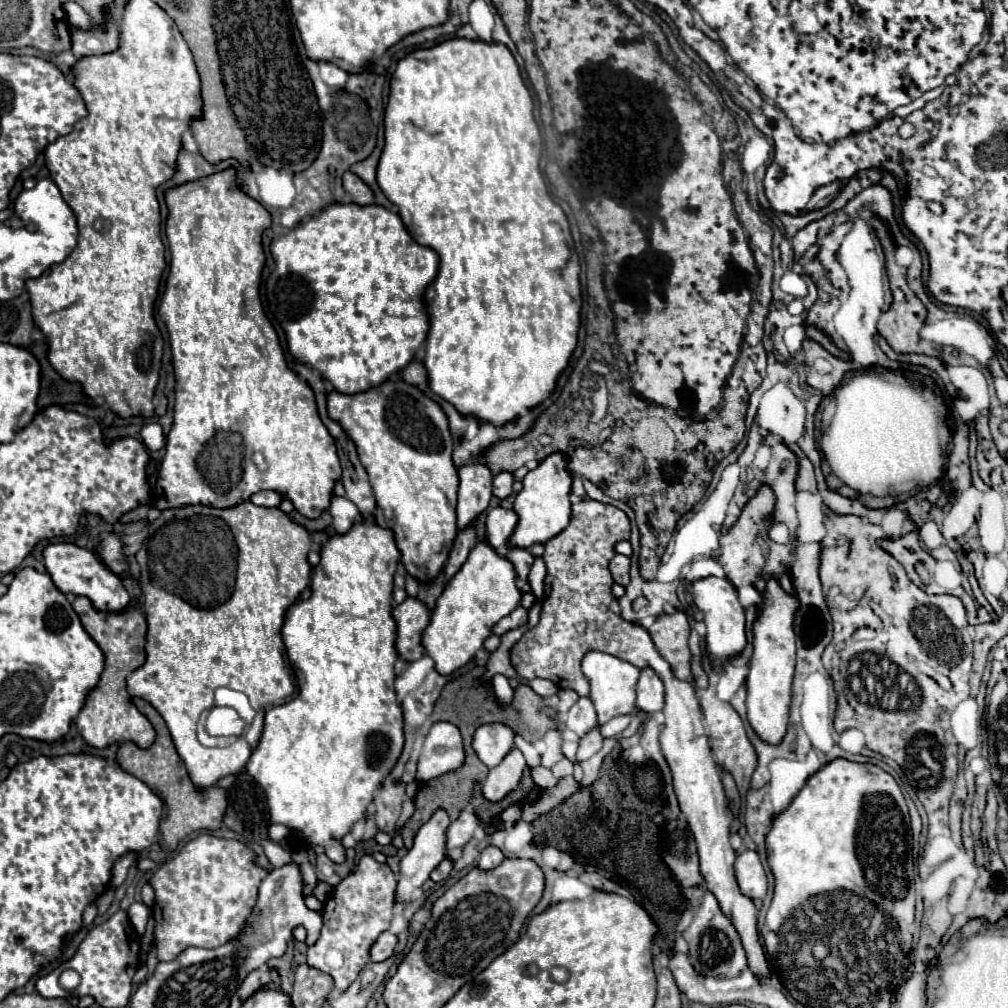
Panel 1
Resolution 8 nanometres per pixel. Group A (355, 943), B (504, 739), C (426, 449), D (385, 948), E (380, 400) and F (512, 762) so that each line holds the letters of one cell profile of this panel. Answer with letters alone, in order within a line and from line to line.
A
B
C E
D
F

